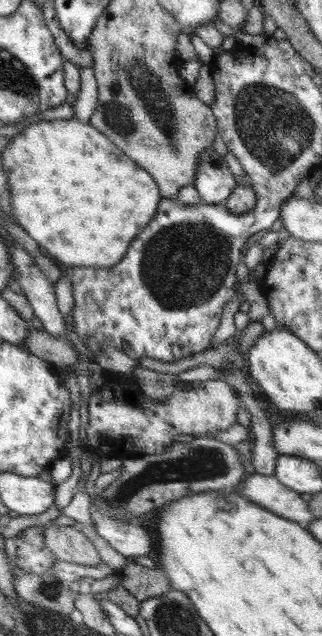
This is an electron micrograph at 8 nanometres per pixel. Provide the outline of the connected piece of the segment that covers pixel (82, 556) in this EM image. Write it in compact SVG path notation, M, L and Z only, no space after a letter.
M49 523L44 526L44 544L56 556L57 560L80 565L90 565L90 567L98 565L101 561L98 551L96 551L90 539L80 531L80 527L54 527L54 525Z

